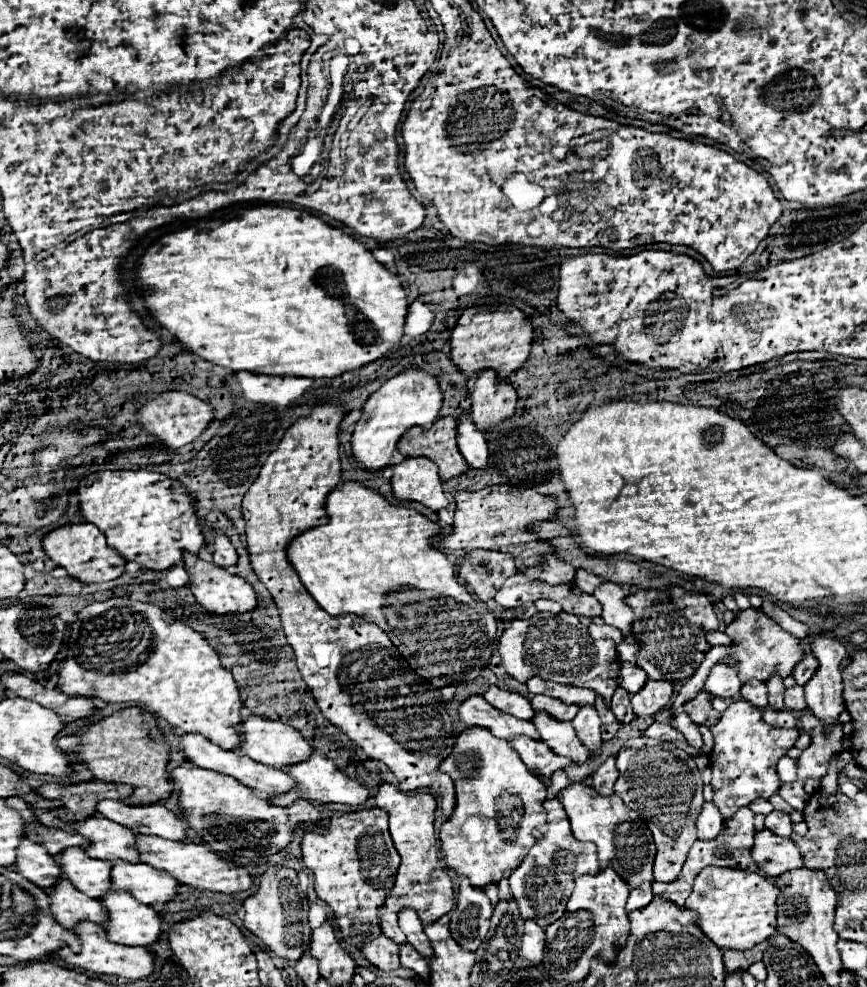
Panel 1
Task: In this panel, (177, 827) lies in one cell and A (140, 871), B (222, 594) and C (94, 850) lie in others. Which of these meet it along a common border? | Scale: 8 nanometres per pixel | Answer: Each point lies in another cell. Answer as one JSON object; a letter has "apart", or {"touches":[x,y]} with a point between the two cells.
{"A":"apart","B":"apart","C":{"touches":[118,823]}}

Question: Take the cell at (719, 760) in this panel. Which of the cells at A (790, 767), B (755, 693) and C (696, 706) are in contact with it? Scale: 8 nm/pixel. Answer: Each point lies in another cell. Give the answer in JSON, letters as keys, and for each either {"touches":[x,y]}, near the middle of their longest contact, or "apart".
{"A":{"touches":[777,771]},"B":{"touches":[751,704]},"C":{"touches":[717,720]}}

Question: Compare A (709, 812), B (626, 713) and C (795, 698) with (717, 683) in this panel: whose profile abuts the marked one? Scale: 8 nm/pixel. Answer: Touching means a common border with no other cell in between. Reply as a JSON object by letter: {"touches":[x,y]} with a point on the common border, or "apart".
{"A":"apart","B":"apart","C":"apart"}

